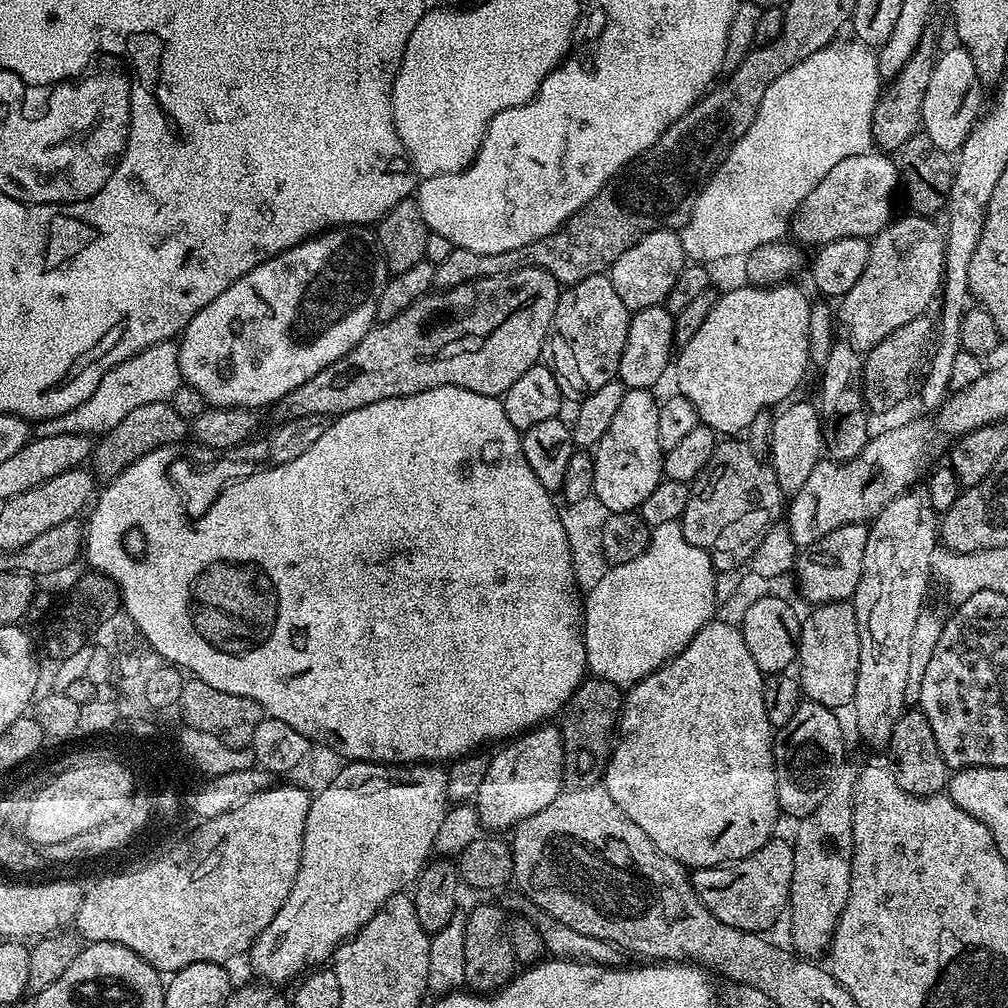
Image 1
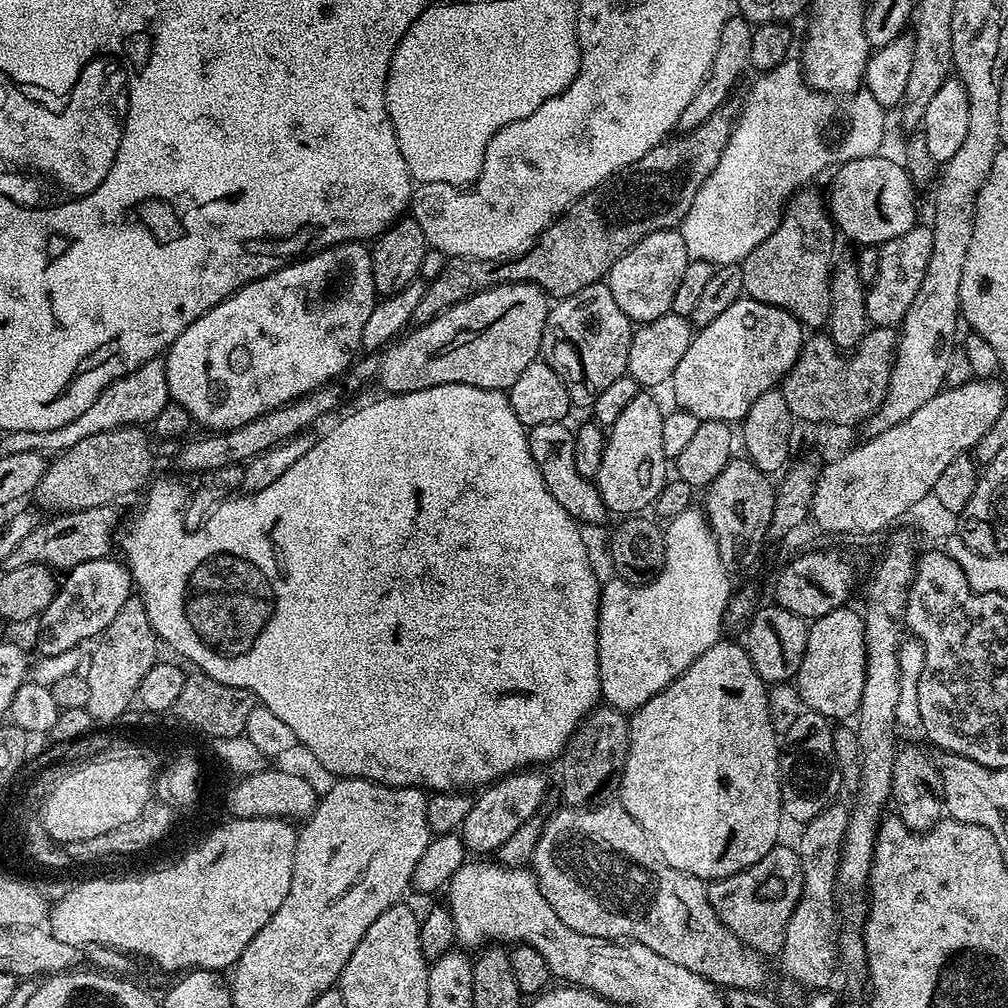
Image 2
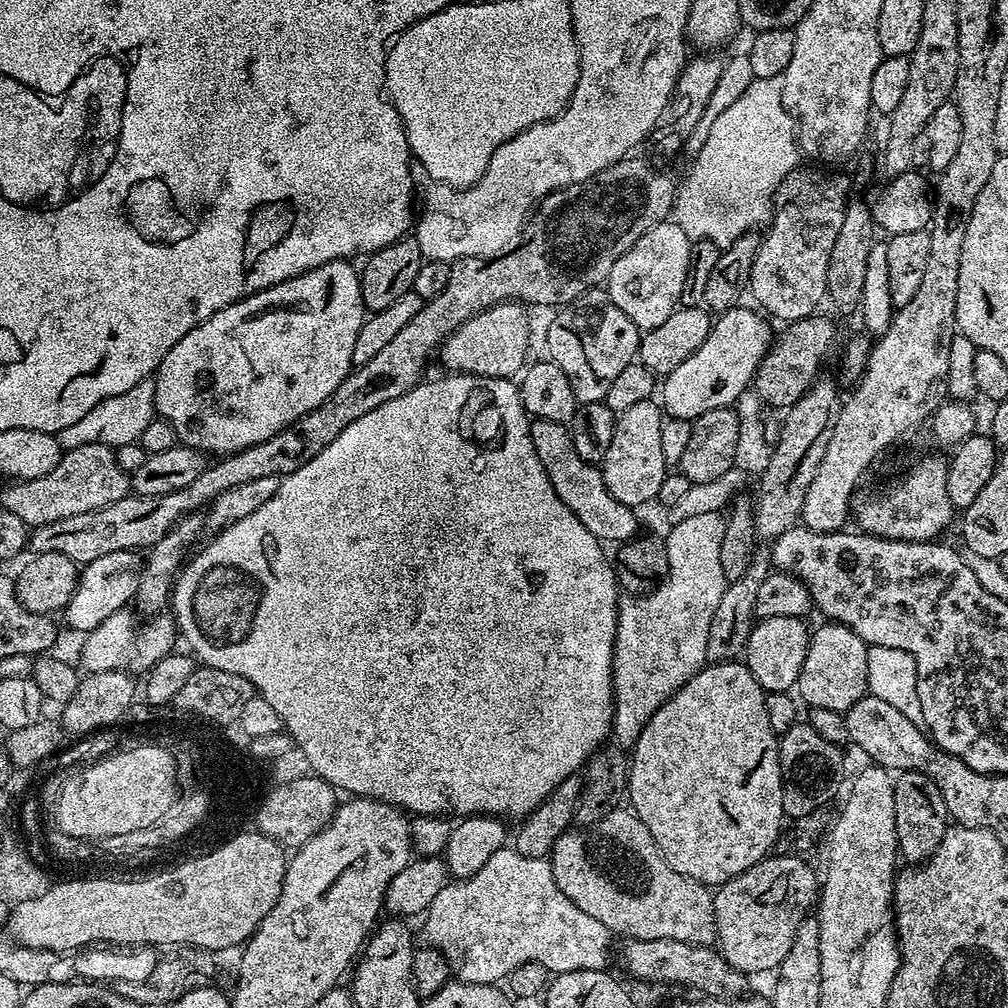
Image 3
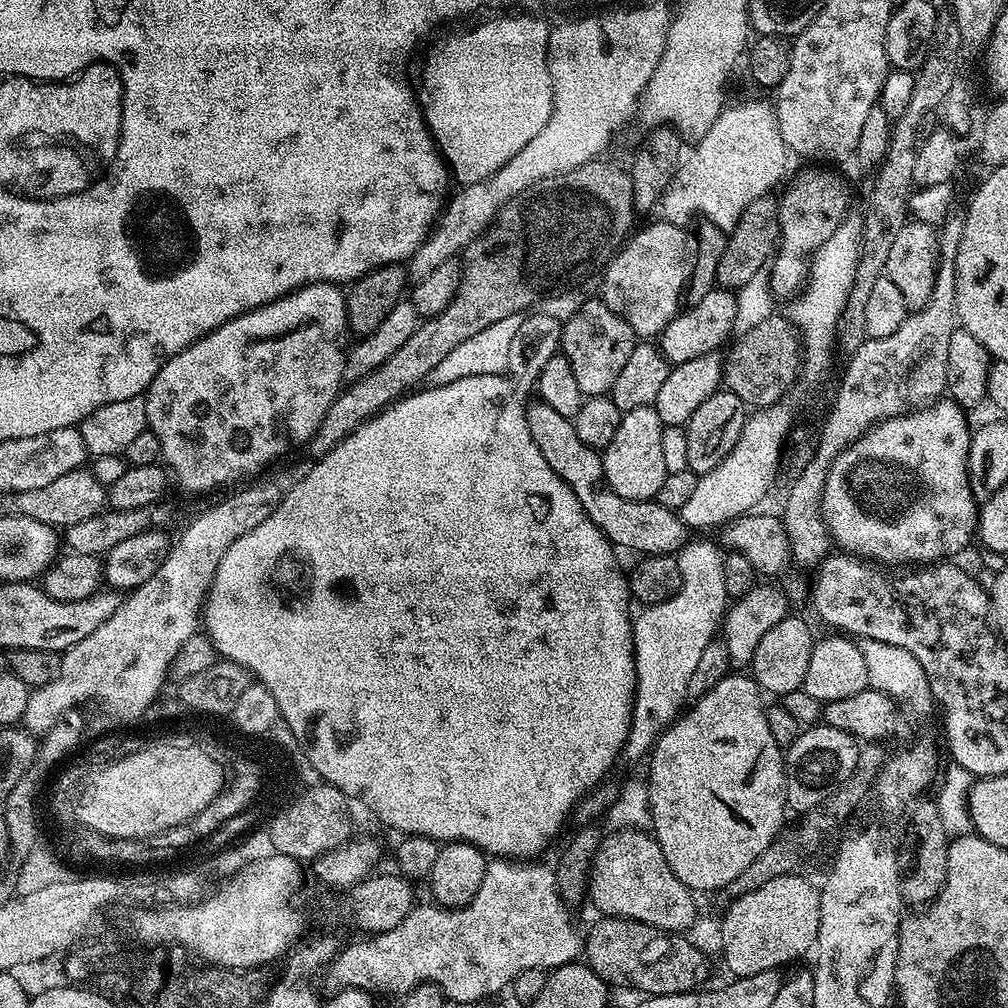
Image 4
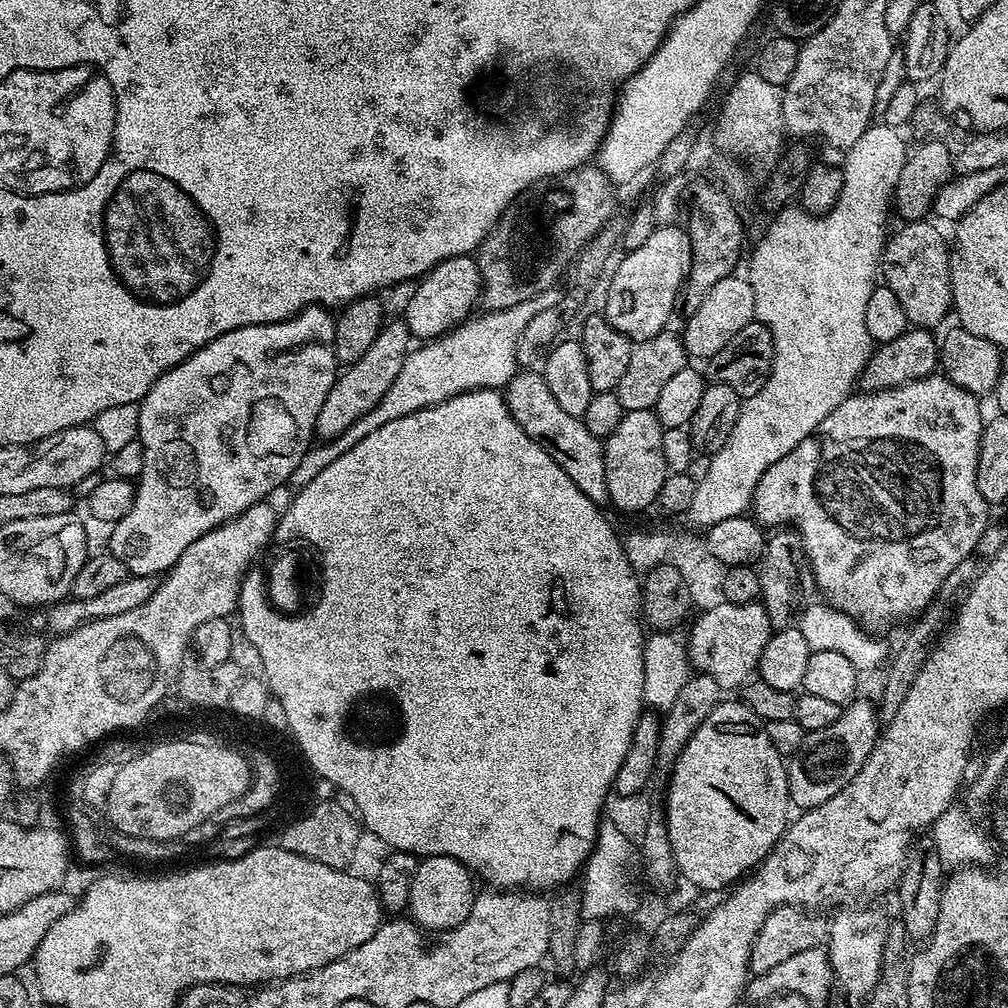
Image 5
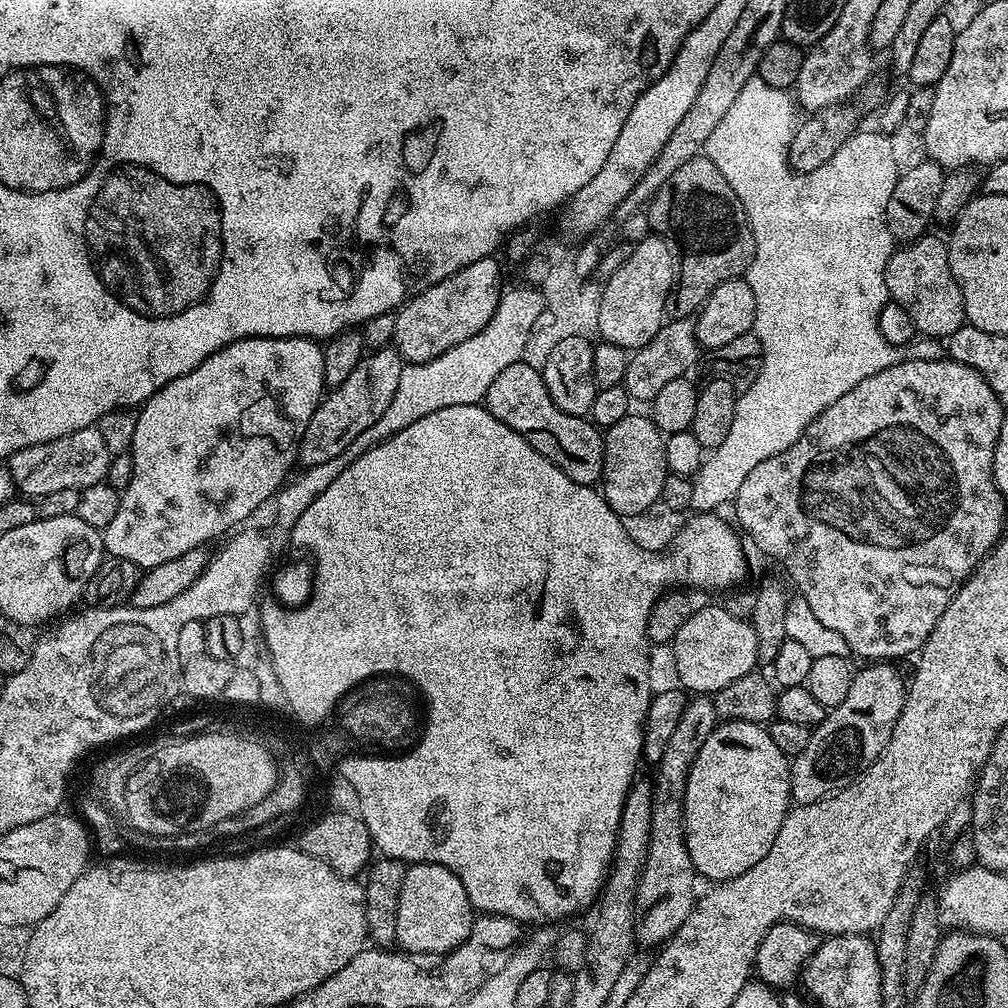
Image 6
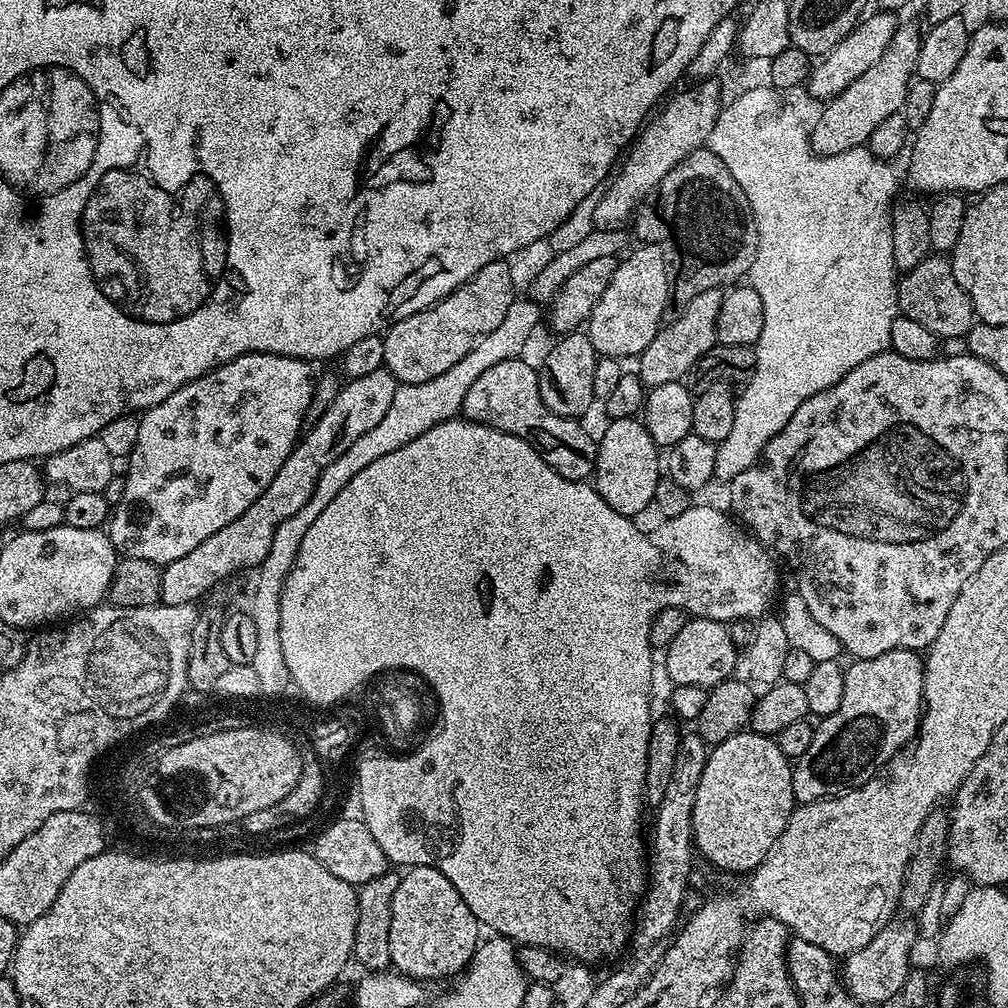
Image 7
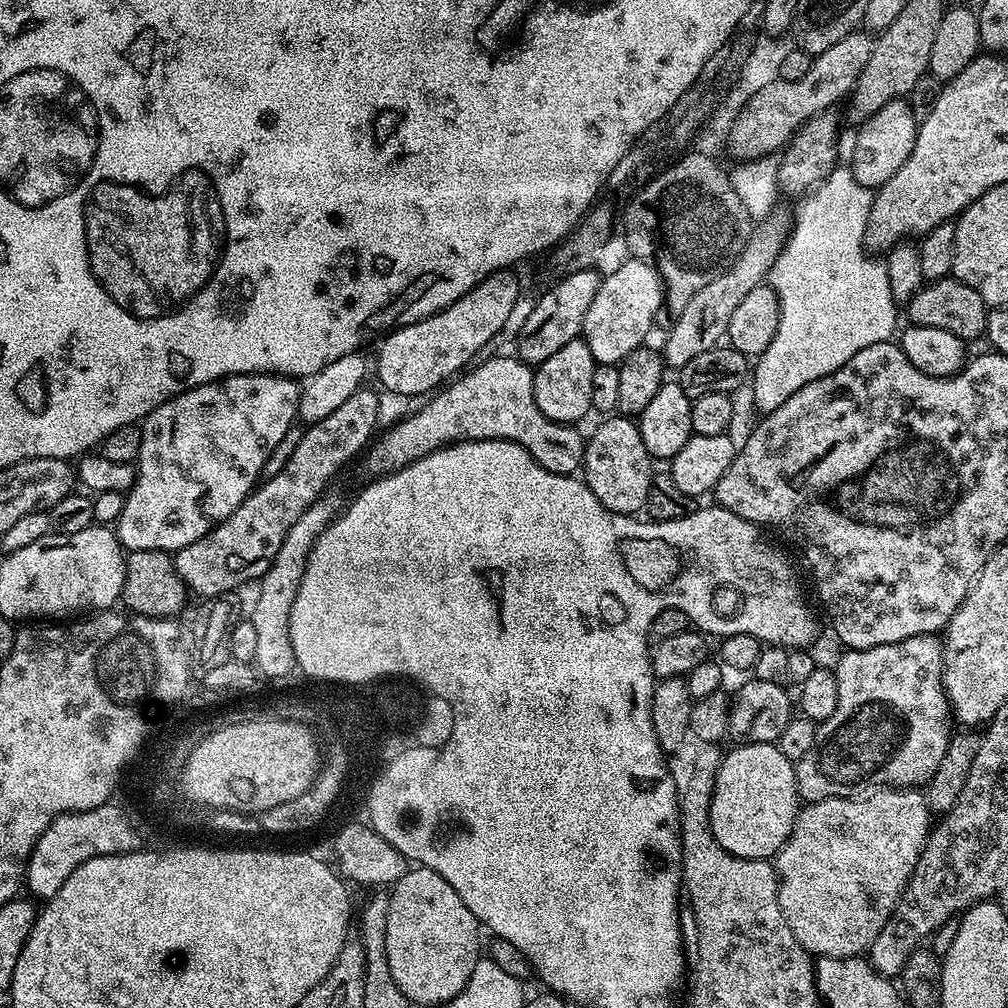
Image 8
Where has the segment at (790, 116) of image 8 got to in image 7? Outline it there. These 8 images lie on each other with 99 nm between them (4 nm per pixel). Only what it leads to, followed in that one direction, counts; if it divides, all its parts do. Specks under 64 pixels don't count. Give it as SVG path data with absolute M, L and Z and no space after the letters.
M869 11L859 24L852 27L850 34L846 34L846 38L842 38L842 42L834 46L834 50L830 50L815 61L806 85L807 91L812 91L820 102L833 100L838 94L842 94L842 90L846 90L850 82L862 78L862 74L866 74L866 70L870 70L870 66L874 66L874 62L882 58L886 46L890 46L890 38L894 38L897 23L897 13Z

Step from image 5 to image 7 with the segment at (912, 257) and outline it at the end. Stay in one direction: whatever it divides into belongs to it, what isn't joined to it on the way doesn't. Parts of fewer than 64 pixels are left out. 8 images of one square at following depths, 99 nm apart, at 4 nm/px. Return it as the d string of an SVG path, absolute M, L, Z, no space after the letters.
M930 254L918 266L907 269L899 277L896 290L896 306L899 315L922 322L938 338L944 336L967 337L976 320L972 299L958 286L958 278L952 273L952 261L944 254Z

